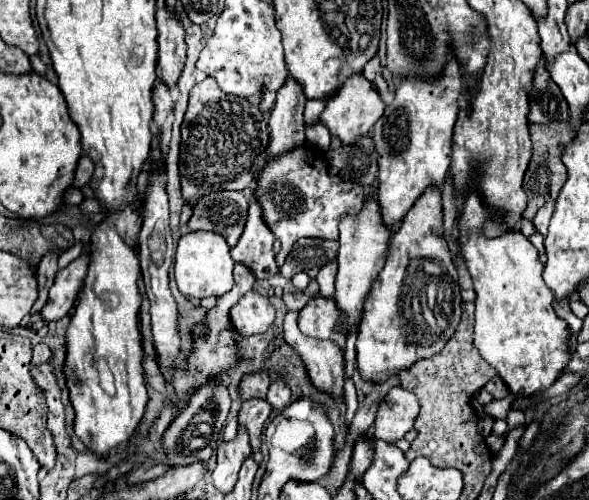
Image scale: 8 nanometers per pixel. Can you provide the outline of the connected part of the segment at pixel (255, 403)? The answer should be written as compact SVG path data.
M249 399L239 409L239 425L247 429L253 451L261 449L261 435L269 415L271 415L271 405L261 399Z

